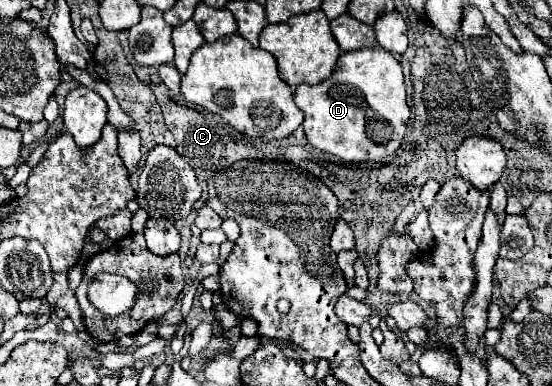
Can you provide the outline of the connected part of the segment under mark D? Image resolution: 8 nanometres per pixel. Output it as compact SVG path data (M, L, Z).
M381 46L341 54L329 78L319 84L297 86L295 104L305 112L303 128L309 144L331 154L327 156L329 160L323 160L323 172L319 176L329 190L361 188L361 166L369 164L369 158L397 154L411 116L401 66Z

